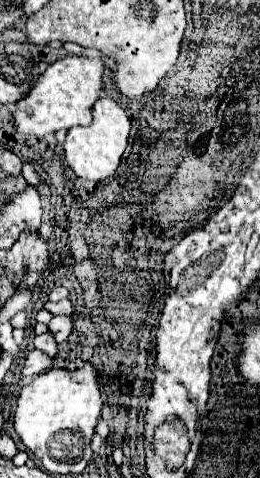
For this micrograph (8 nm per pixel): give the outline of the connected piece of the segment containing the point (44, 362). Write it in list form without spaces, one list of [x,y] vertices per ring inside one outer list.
[[[30,349],[30,351],[24,355],[24,363],[22,363],[20,375],[22,375],[22,377],[38,375],[38,373],[46,371],[50,365],[52,365],[52,359],[48,359],[44,353],[40,353],[40,351],[36,351],[36,349]]]

